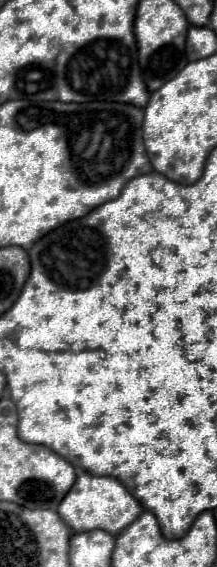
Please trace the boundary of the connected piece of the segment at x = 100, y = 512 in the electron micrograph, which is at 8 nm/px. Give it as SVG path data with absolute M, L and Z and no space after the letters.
M83 472L77 476L67 496L61 500L57 514L73 532L89 532L89 530L101 528L117 536L123 528L127 528L141 514L141 504L125 490L121 482L117 482L117 478L93 476L93 474Z

